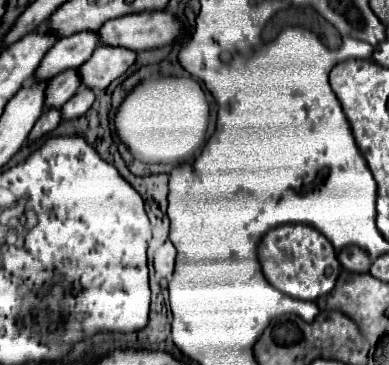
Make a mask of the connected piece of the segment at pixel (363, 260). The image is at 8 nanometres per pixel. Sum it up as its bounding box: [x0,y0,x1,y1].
[338,246,372,272]

